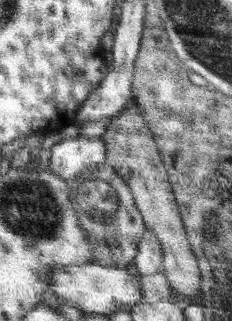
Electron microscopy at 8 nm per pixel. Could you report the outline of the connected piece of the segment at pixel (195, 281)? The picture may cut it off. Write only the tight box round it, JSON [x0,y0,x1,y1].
[100,102,201,304]

